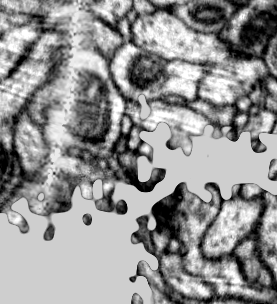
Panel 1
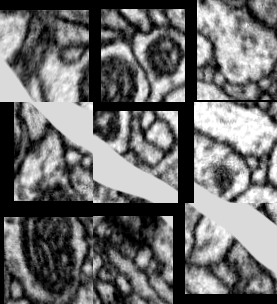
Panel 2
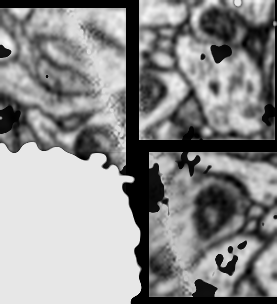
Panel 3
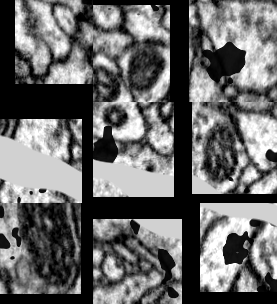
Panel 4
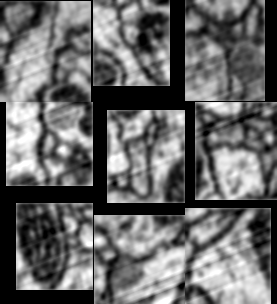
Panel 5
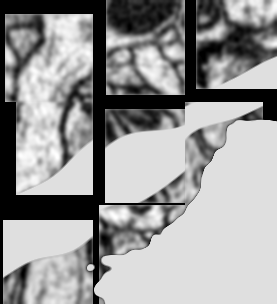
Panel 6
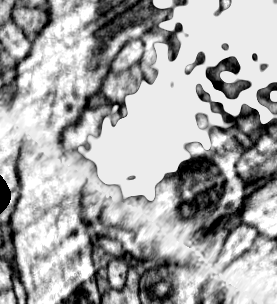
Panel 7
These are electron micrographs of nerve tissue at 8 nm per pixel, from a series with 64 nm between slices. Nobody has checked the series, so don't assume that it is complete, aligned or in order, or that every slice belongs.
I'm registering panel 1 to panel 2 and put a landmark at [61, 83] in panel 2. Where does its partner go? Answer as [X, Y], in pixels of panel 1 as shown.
[50, 110]

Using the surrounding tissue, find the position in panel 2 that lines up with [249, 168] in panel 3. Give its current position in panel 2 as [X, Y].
[246, 117]

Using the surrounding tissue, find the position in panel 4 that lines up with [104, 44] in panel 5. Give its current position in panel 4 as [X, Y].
[151, 36]

